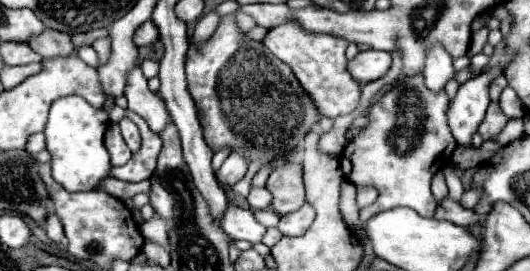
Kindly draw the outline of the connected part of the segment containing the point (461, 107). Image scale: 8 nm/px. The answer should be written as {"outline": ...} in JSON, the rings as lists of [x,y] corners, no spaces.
{"outline":[[[502,68],[482,72],[478,78],[464,82],[454,100],[448,104],[448,126],[460,148],[472,146],[472,136],[478,132],[478,126],[490,104],[488,84],[498,74],[502,74]]]}

